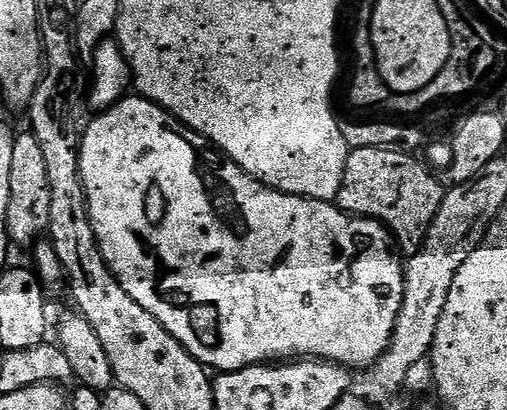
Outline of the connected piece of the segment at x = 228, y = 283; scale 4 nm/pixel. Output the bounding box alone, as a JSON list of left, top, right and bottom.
[80,95,406,373]

